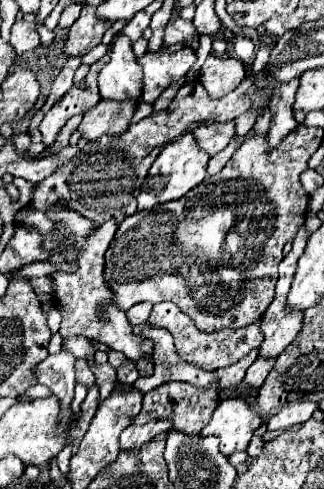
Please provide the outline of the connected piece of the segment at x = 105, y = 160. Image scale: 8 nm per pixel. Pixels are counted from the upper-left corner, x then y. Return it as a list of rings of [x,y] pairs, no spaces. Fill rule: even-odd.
[[[246,77],[228,95],[220,99],[210,99],[198,81],[184,85],[164,111],[152,113],[150,117],[132,123],[122,135],[104,135],[96,141],[88,141],[74,159],[64,163],[58,171],[54,171],[50,177],[34,187],[30,205],[38,211],[48,211],[52,205],[60,203],[84,215],[86,219],[92,219],[96,227],[100,227],[100,223],[108,219],[116,219],[120,223],[124,217],[130,217],[138,211],[136,197],[142,187],[142,179],[148,175],[148,167],[152,167],[158,151],[166,147],[172,139],[194,131],[194,127],[200,123],[232,121],[248,111],[248,95],[244,95],[248,87],[252,87],[250,77]]]

